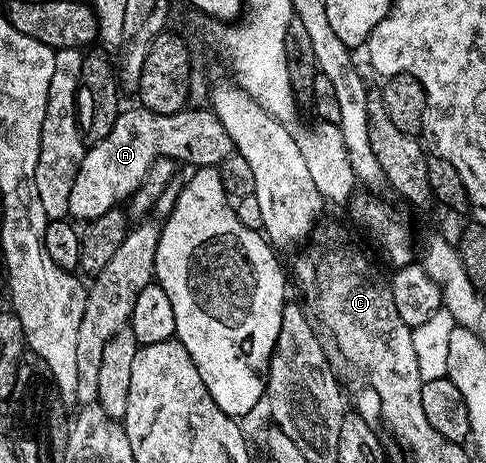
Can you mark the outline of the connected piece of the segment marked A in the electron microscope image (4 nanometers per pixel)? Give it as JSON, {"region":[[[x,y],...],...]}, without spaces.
{"region":[[[145,108],[137,109],[123,109],[116,124],[112,124],[112,132],[108,132],[104,140],[93,143],[82,157],[76,180],[72,180],[72,196],[68,196],[68,215],[71,219],[82,218],[83,223],[88,223],[96,216],[104,216],[104,212],[121,207],[140,188],[145,177],[151,174],[154,162],[158,159],[173,159],[178,164],[220,164],[235,153],[234,141],[224,130],[224,124],[220,124],[220,120],[214,115],[213,109],[187,108],[175,114],[157,114]]]}

